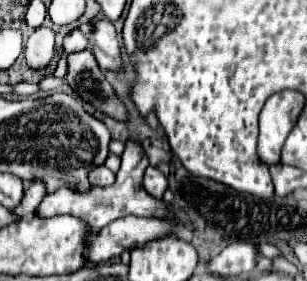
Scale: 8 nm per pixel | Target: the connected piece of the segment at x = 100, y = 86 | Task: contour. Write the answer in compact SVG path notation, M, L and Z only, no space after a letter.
M89 49L67 55L65 81L83 101L91 103L97 111L101 111L121 123L129 121L125 103L113 91L113 87L105 79L101 67L97 65L97 61Z

